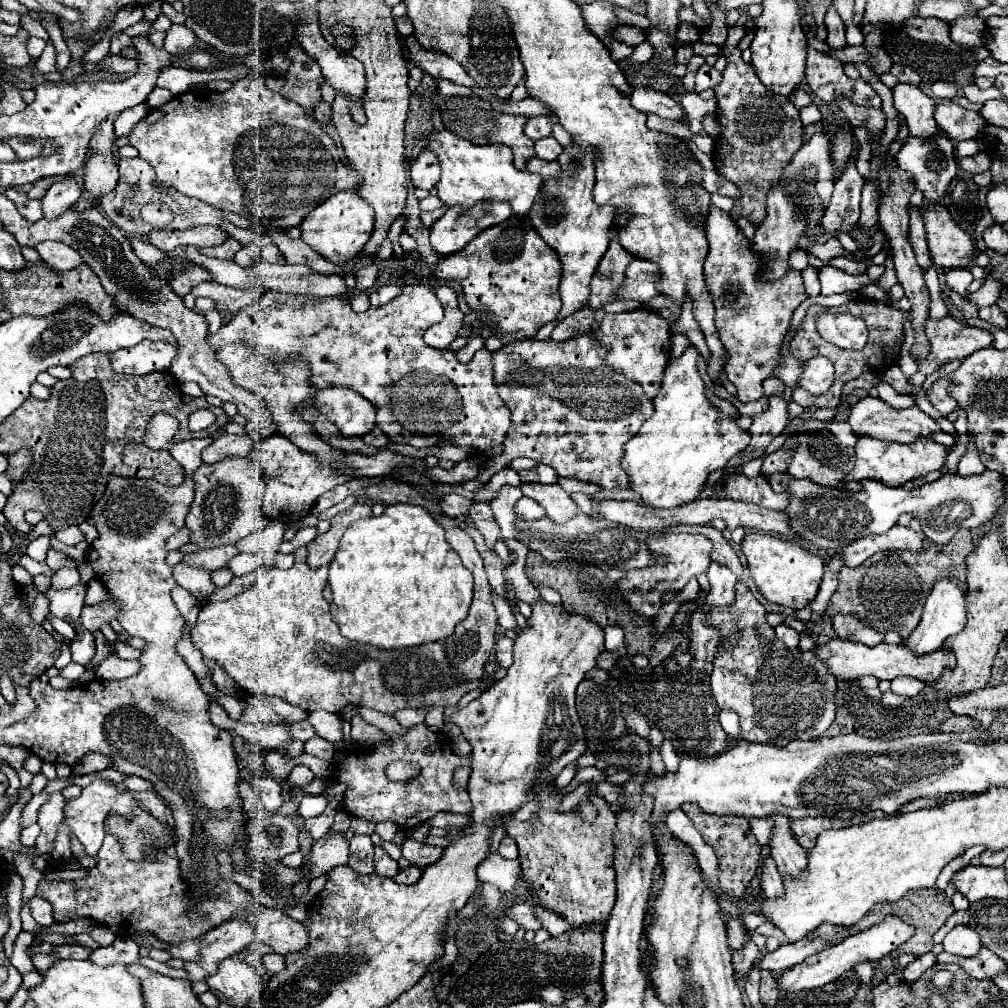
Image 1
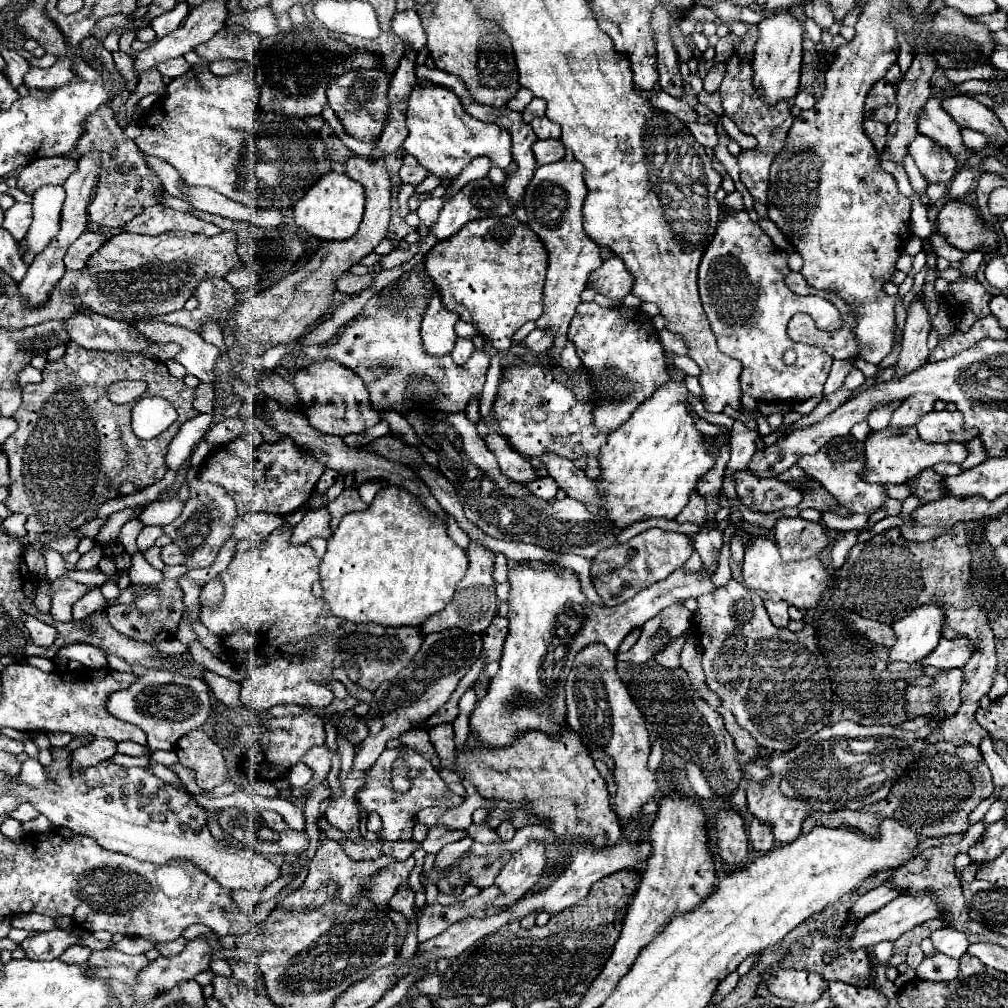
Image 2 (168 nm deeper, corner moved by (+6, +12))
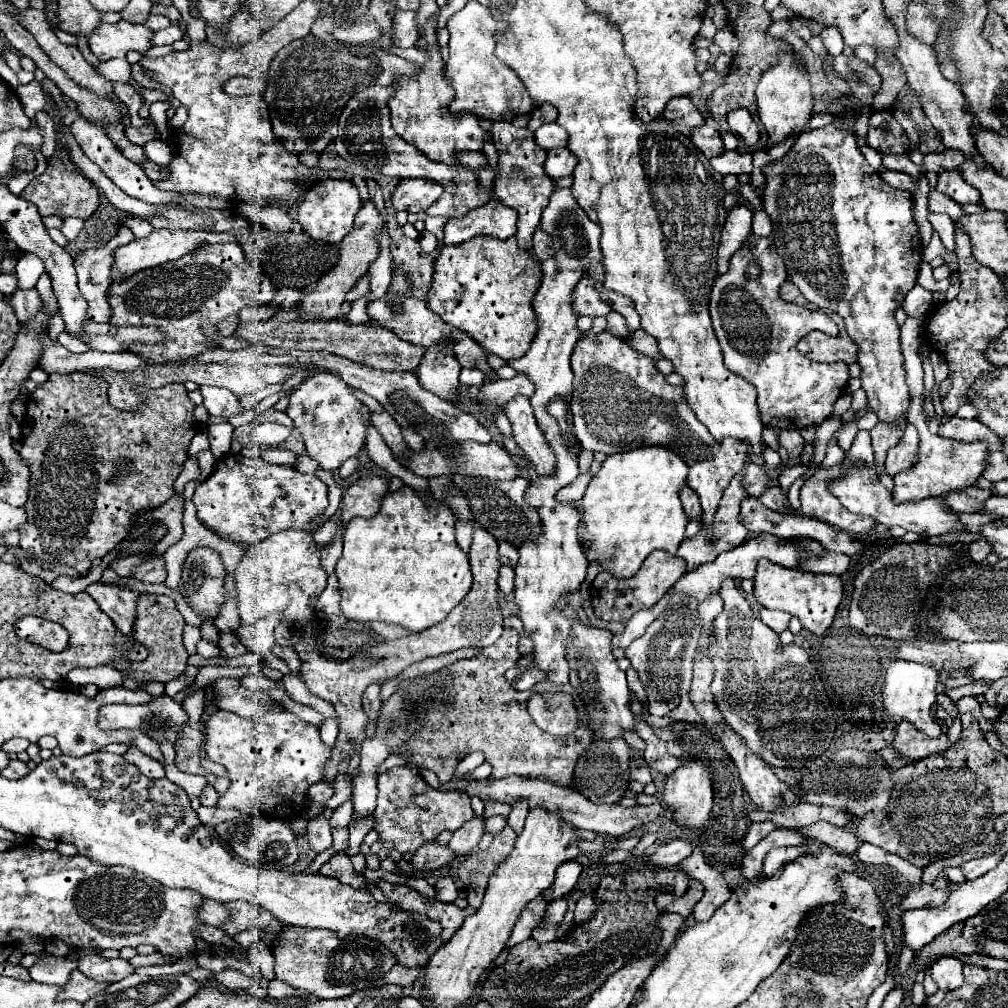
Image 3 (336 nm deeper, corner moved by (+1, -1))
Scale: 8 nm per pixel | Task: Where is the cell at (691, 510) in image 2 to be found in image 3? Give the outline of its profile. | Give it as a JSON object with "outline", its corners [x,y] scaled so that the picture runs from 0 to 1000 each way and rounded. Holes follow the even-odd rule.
{"outline":[[[677,482],[677,486],[675,486],[675,496],[677,496],[677,500],[679,500],[679,508],[683,510],[683,514],[688,514],[688,512],[694,512],[694,510],[696,510],[694,496],[692,496],[692,492],[688,490],[688,486],[685,486],[683,482]]]}

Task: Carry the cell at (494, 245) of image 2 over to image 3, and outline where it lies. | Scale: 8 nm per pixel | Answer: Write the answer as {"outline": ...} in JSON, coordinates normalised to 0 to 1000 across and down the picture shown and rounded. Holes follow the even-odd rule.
{"outline":[[[470,234],[454,244],[440,244],[431,260],[431,278],[423,292],[423,304],[435,312],[440,319],[456,325],[468,333],[482,349],[496,353],[498,357],[518,355],[522,351],[526,337],[532,331],[532,313],[528,306],[528,296],[536,284],[536,262],[534,258],[512,244],[512,236],[494,238],[490,234]]]}

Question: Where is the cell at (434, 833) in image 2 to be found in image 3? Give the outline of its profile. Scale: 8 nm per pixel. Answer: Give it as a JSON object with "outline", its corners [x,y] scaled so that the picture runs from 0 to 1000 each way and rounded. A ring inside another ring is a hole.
{"outline":[[[470,810],[466,815],[462,815],[462,819],[456,819],[448,827],[446,843],[450,843],[454,849],[462,849],[474,839],[478,827],[480,827],[480,810]]]}

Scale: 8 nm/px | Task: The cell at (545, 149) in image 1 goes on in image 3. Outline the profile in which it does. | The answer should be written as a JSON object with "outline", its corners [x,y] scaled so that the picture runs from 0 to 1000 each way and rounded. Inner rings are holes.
{"outline":[[[550,121],[550,123],[536,125],[536,127],[530,131],[530,137],[532,137],[534,145],[538,145],[540,149],[546,149],[546,147],[552,147],[552,145],[562,145],[562,141],[563,141],[563,131]]]}

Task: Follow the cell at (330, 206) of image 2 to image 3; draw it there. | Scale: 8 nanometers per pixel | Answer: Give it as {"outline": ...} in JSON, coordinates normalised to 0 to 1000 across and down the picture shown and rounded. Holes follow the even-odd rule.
{"outline":[[[319,179],[313,181],[308,188],[302,190],[298,202],[296,202],[296,214],[300,228],[308,232],[312,238],[323,238],[323,240],[337,240],[351,224],[351,216],[355,208],[359,206],[359,198],[355,194],[355,187],[347,179]]]}

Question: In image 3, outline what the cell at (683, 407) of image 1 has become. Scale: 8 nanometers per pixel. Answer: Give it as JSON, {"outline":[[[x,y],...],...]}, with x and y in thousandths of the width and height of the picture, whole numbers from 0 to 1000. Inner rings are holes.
{"outline":[[[637,444],[625,446],[617,450],[603,452],[595,464],[595,468],[583,480],[577,498],[577,520],[579,528],[575,530],[575,540],[583,546],[583,558],[595,560],[597,567],[605,567],[611,573],[629,571],[637,558],[649,546],[659,546],[663,550],[671,550],[675,538],[679,536],[679,526],[683,520],[683,512],[677,506],[677,498],[673,494],[673,486],[681,480],[683,462],[663,444]]]}

